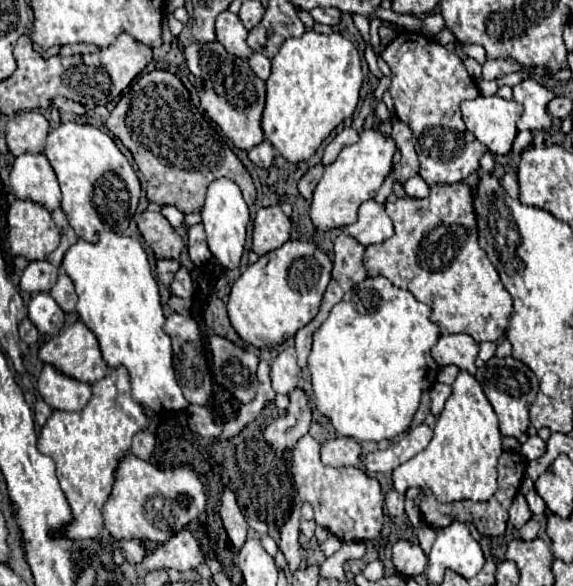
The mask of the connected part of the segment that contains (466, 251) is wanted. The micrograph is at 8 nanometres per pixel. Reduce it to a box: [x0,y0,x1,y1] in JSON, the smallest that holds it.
[364,183,512,343]

